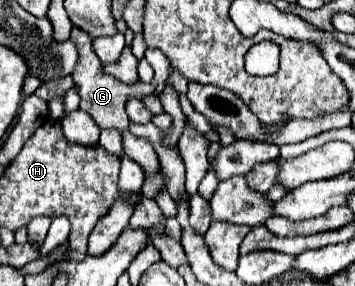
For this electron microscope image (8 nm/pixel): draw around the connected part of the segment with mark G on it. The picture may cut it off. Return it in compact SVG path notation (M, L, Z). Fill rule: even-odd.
M73 27L71 31L71 39L77 41L77 47L79 47L79 63L73 71L73 81L75 81L75 87L77 87L77 93L81 97L81 103L79 103L79 109L81 111L87 111L93 121L99 125L99 127L115 127L119 131L125 131L129 127L129 119L127 119L127 113L125 113L125 103L129 99L141 99L145 95L157 95L163 92L165 88L165 82L167 81L171 68L171 61L167 58L167 55L159 49L147 49L147 61L154 69L154 78L151 83L135 83L132 85L125 85L125 83L119 83L113 75L107 75L103 71L103 63L99 61L99 57L95 55L93 51L93 45L91 45L91 37L85 35L85 31Z

